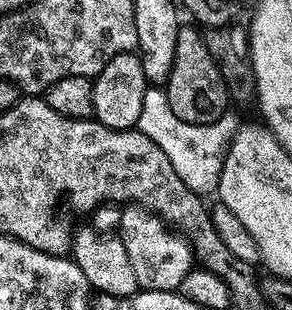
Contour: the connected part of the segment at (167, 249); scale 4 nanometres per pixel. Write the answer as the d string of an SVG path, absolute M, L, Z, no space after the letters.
M130 204L120 218L117 231L136 272L139 289L148 292L178 290L185 276L195 267L196 257L190 240L175 231L161 216L150 212L147 208Z

